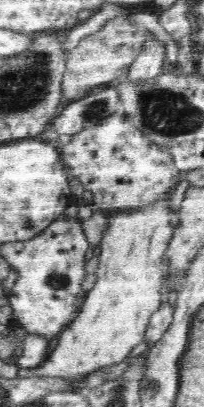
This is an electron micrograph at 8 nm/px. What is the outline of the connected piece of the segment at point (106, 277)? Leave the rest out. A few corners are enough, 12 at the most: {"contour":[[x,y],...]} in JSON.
{"contour":[[162,200],[107,213],[94,287],[49,357],[69,382],[125,362],[161,307],[181,223]]}

